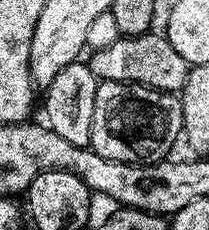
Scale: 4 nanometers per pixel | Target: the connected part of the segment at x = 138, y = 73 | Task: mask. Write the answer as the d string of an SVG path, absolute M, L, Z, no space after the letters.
M149 31L137 37L119 37L110 47L91 54L90 64L94 75L100 81L126 81L130 85L145 85L161 89L163 93L179 94L188 78L189 64L168 42L167 36Z

